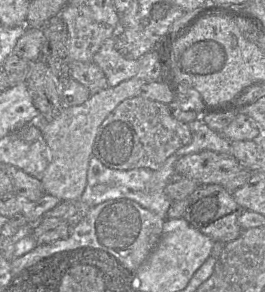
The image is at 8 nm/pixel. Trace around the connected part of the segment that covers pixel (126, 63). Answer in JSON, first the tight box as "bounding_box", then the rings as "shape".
{"bounding_box":[93,35,139,87],"shape":[[[115,35],[108,38],[93,56],[93,62],[105,74],[108,87],[135,77],[139,71],[138,60],[124,58],[115,48]]]}

